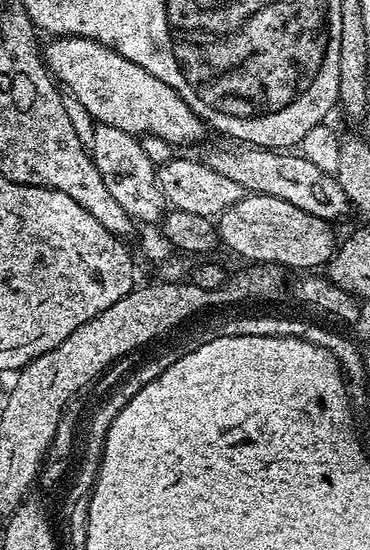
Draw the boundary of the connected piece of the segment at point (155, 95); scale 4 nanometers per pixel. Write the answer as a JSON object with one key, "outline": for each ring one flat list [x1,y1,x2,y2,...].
{"outline":[[58,36,47,42,48,45,43,45,42,55,53,80,69,97,77,99,86,108,96,124,126,130,126,134,137,138,166,138,166,142,173,146,196,144,206,133,204,121,196,117,186,102,182,102,178,90,170,90,166,82,158,82,154,74,130,62,130,58,122,58,122,54,90,38]]}

